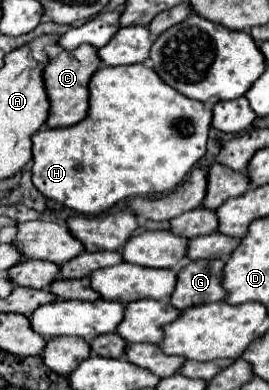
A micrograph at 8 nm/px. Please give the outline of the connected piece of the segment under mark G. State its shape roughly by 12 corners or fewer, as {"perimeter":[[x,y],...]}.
{"perimeter":[[224,259],[190,261],[170,303],[184,311],[222,301]]}

